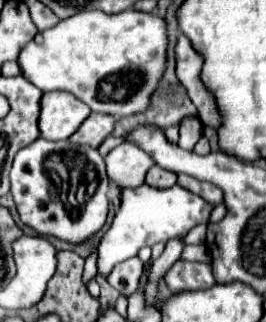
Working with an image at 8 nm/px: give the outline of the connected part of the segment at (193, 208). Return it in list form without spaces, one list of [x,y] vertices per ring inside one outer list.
[[[138,185],[134,189],[122,189],[120,209],[114,215],[110,229],[104,233],[98,245],[98,275],[108,277],[114,265],[134,257],[142,247],[152,247],[154,243],[166,243],[176,233],[188,233],[198,223],[208,223],[212,205],[202,197],[190,193],[188,189],[174,185],[168,189],[156,189],[150,185]]]

